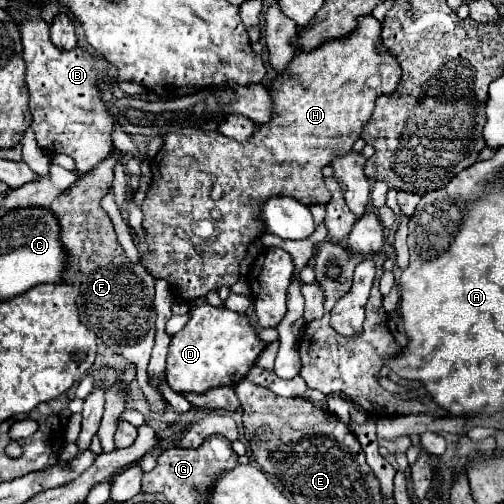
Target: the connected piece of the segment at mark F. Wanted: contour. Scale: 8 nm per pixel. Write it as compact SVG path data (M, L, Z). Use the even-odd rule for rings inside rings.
M112 150L108 158L86 172L72 188L64 190L52 204L50 210L56 214L62 226L62 244L70 254L64 282L80 288L78 312L80 322L104 340L108 348L122 354L128 362L136 364L136 378L144 390L152 410L164 410L164 398L158 390L148 384L148 362L154 346L154 278L142 264L130 264L122 246L116 240L114 226L100 200L108 194L114 180L114 166L120 164L124 154Z

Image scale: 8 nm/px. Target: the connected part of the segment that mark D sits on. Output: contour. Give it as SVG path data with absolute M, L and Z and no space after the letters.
M198 298L190 302L190 320L188 324L172 336L166 360L166 380L168 386L178 392L206 392L214 386L234 386L238 384L248 370L256 364L256 358L266 348L258 340L258 332L248 314L232 312L228 308L216 308Z

